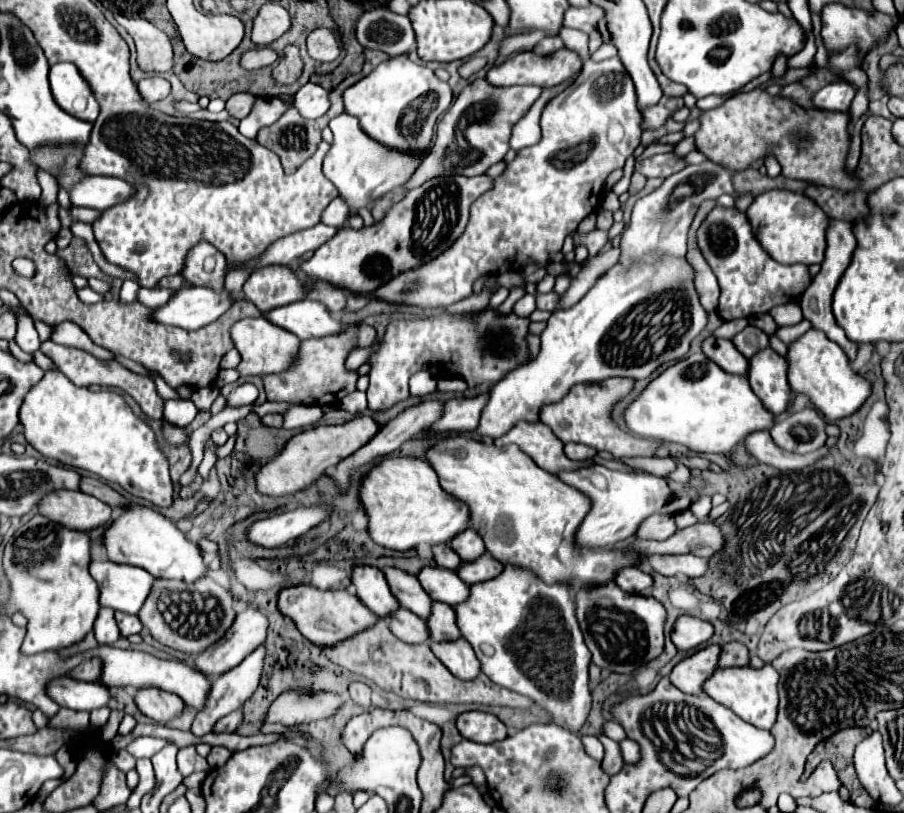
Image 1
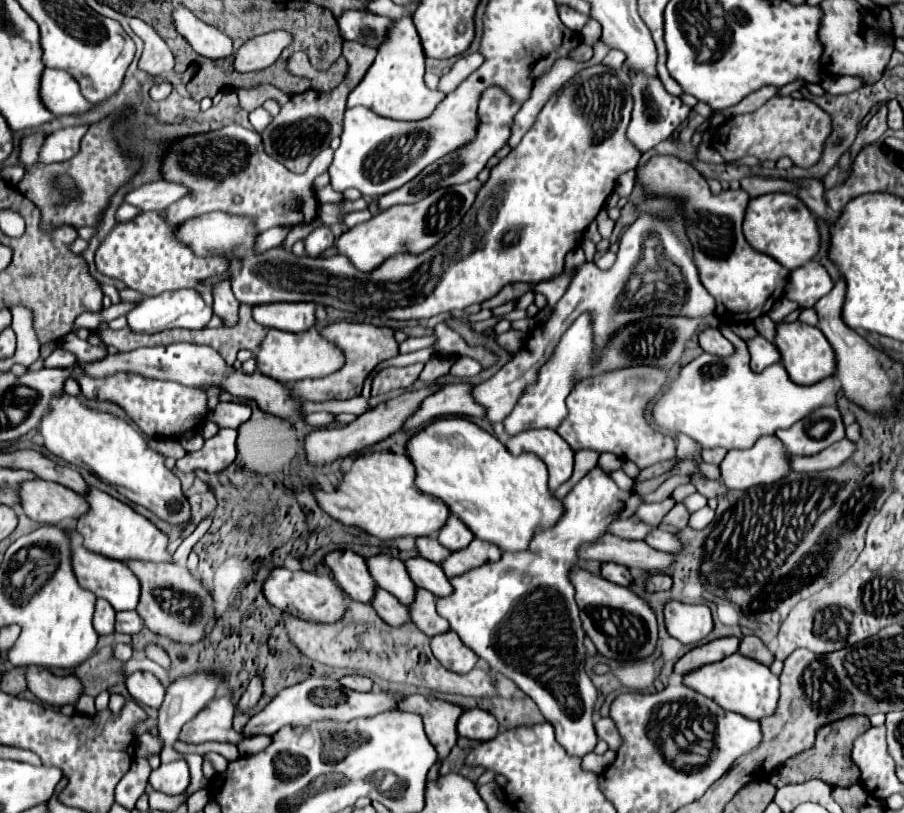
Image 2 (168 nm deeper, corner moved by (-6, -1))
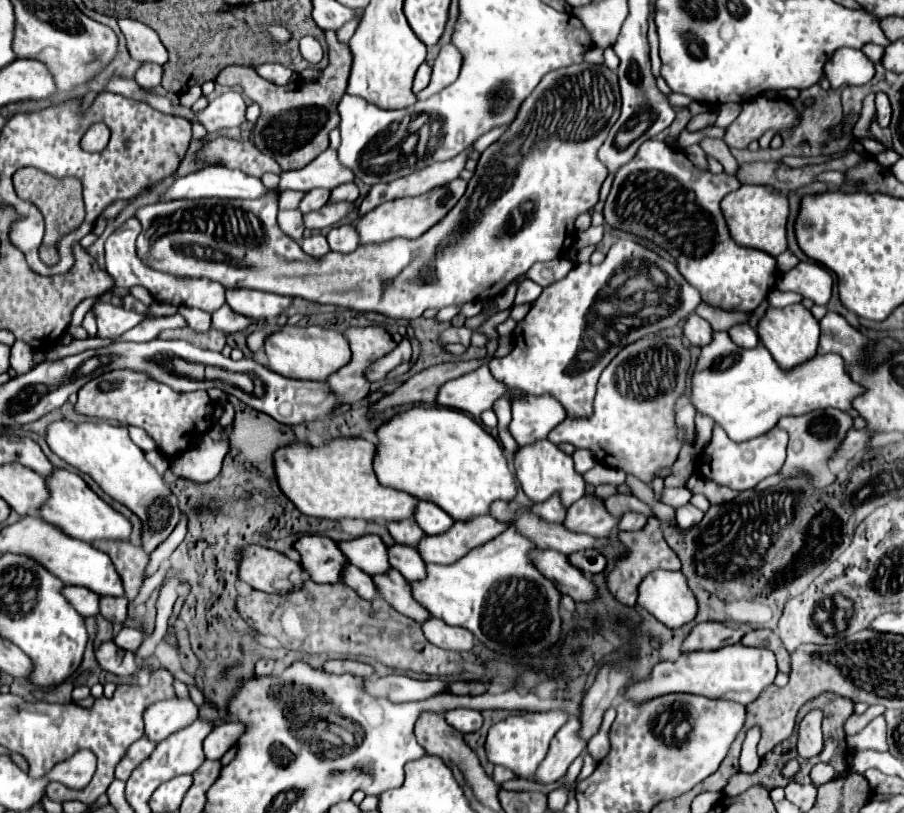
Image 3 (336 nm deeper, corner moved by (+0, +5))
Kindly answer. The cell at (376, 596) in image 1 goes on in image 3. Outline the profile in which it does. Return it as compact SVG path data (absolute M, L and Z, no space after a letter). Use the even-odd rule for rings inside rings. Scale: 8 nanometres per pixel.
M304 535L294 543L300 553L300 565L316 583L338 583L346 557L338 545L324 535Z

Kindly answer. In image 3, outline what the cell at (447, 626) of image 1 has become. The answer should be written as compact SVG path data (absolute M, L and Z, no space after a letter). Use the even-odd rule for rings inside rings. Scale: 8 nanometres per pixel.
M388 569L382 575L372 575L372 581L378 589L378 595L384 601L388 601L398 613L402 613L418 623L424 623L430 617L430 613L412 599L410 585L406 579L402 579L402 575L398 571Z

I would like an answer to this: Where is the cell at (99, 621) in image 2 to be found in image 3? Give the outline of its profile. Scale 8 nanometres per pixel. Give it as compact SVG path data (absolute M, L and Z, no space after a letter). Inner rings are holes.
M66 585L62 589L62 595L68 599L68 603L82 617L94 617L94 615L98 615L98 595L94 595L94 591L88 591L86 587Z

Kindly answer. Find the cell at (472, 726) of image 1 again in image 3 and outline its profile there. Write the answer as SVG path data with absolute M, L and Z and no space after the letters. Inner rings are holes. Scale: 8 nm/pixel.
M474 709L446 711L444 717L446 717L446 723L450 723L450 727L454 727L460 733L472 733L482 727L482 715L480 711L474 711Z

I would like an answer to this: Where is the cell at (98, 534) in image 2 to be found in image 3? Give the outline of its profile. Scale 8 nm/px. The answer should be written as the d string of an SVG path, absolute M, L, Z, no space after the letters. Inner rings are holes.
M54 469L46 477L48 487L48 499L42 503L40 517L54 527L62 529L66 535L74 539L82 539L86 543L92 543L96 539L128 539L132 525L126 517L116 513L108 503L104 503L86 483L80 475L66 471L66 469Z

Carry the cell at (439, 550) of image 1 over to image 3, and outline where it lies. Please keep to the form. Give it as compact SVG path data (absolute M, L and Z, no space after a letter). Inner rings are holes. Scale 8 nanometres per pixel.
M402 519L402 521L388 523L388 533L392 535L396 543L410 545L410 547L414 547L424 535L424 531L414 523L414 519Z

